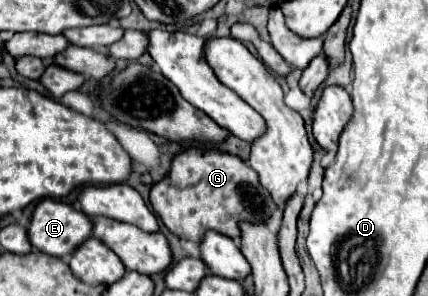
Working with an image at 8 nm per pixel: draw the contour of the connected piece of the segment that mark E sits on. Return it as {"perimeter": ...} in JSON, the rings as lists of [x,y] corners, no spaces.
{"perimeter":[[[44,198],[36,204],[36,208],[32,212],[28,238],[36,250],[46,252],[50,256],[64,256],[64,254],[70,254],[72,248],[76,248],[76,244],[80,244],[80,240],[86,240],[90,236],[90,232],[92,232],[92,222],[84,212],[76,212],[70,204],[64,204],[60,200]]]}

